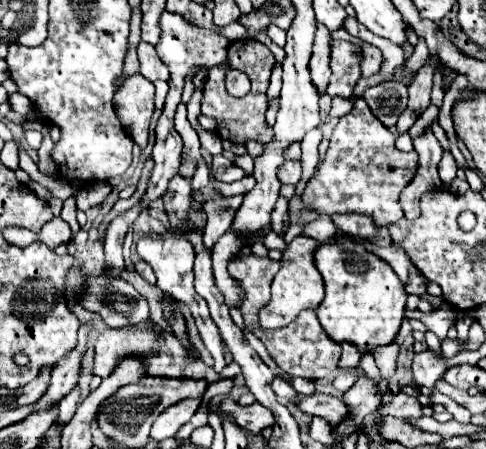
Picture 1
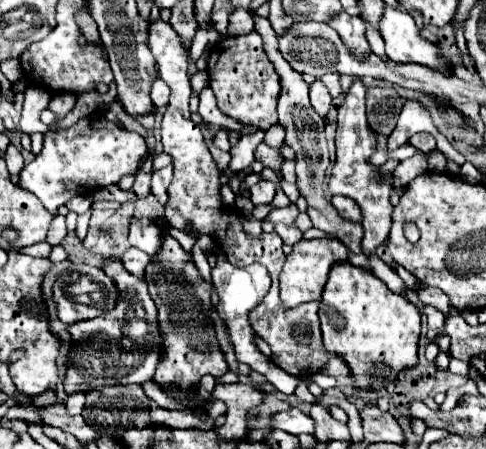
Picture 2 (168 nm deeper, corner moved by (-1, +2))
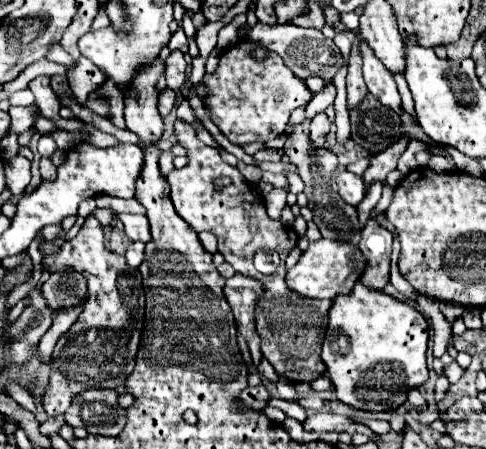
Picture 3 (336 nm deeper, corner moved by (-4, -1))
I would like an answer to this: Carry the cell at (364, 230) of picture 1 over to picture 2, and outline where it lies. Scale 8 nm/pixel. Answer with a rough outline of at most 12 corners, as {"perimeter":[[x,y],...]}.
{"perimeter":[[333,197],[337,213],[349,223],[361,223],[361,209],[349,197]]}

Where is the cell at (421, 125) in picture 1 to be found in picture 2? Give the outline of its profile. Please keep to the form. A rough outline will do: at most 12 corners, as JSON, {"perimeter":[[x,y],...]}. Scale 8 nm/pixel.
{"perimeter":[[417,133],[409,139],[413,147],[425,151],[435,149],[429,133]]}

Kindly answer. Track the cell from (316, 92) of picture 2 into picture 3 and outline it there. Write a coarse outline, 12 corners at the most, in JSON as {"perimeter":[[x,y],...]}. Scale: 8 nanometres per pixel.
{"perimeter":[[316,114],[310,122],[312,144],[324,146],[330,122],[326,114]]}

